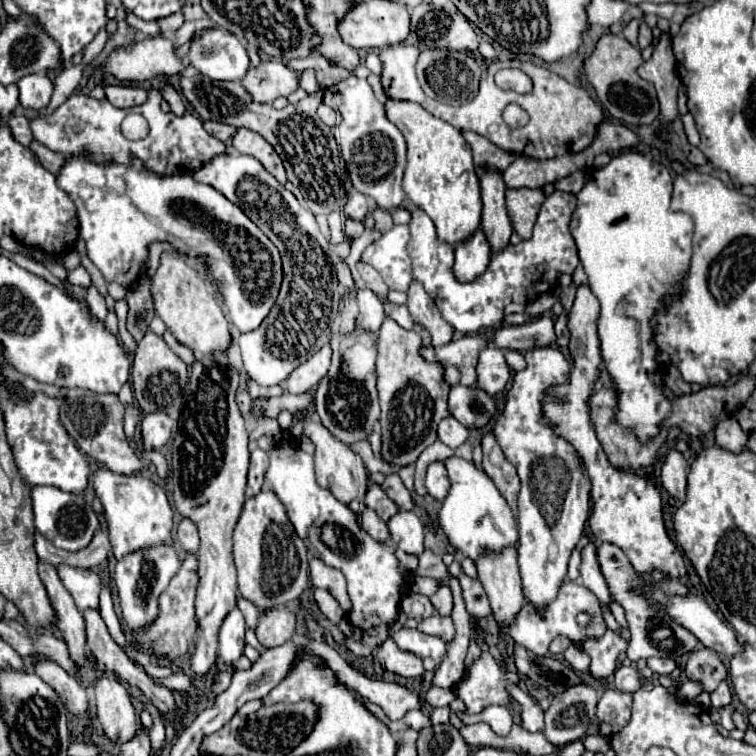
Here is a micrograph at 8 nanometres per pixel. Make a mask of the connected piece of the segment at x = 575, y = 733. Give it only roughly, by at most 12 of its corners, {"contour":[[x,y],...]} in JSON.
{"contour":[[573,685],[553,697],[543,735],[563,747],[585,737],[599,695]]}

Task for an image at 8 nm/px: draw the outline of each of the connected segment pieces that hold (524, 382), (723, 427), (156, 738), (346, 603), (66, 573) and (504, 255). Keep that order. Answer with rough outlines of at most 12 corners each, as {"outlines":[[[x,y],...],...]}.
{"outlines":[[[557,347],[523,353],[493,433],[521,479],[519,569],[545,607],[583,535],[591,479],[539,423],[569,379]],[[735,417],[715,427],[719,447],[739,453],[747,433]],[[147,701],[145,709],[153,717],[149,731],[153,751],[159,751],[165,743],[165,725],[161,711]],[[311,559],[311,583],[351,609],[343,573]],[[57,565],[77,609],[97,609],[101,579],[91,569]],[[575,195],[545,197],[533,237],[491,251],[469,283],[425,211],[411,215],[413,279],[461,333],[499,329],[579,257]]]}

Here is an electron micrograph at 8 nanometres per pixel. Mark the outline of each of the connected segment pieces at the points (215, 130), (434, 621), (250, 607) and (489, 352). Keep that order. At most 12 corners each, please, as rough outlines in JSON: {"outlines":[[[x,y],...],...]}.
{"outlines":[[[205,121],[205,129],[227,141],[235,135],[235,127],[217,121]],[[451,617],[423,619],[417,629],[451,641],[455,635]],[[237,595],[237,607],[243,611],[247,627],[255,629],[259,609]],[[487,345],[479,355],[477,383],[495,395],[511,371],[503,351]]]}

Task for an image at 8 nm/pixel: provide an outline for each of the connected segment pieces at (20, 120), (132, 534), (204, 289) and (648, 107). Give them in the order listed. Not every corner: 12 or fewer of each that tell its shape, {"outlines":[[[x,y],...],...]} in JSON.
{"outlines":[[[11,117],[7,125],[21,145],[33,143],[29,117]],[[91,475],[115,559],[171,543],[167,495],[143,475]],[[161,253],[151,279],[157,315],[195,357],[229,347],[207,279]],[[603,35],[583,75],[627,125],[659,115],[655,87],[637,75],[641,51]]]}

